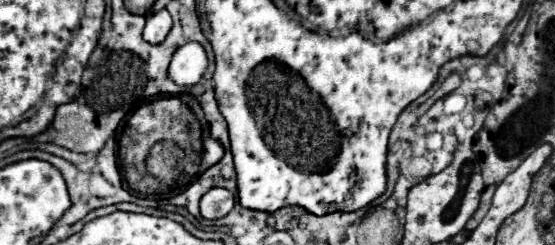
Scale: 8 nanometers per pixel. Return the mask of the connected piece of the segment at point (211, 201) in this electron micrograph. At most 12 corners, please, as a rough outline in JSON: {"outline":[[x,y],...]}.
{"outline":[[212,189],[200,201],[204,219],[220,219],[234,207],[228,189]]}

